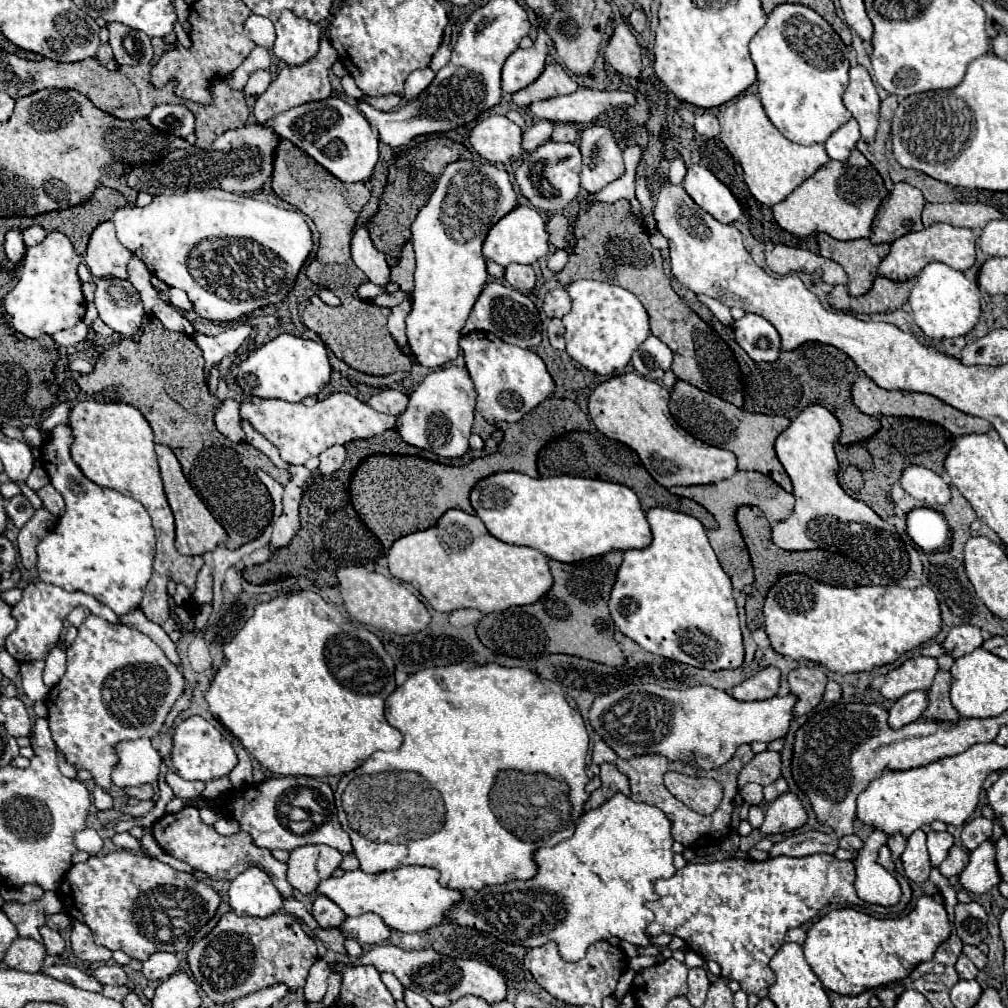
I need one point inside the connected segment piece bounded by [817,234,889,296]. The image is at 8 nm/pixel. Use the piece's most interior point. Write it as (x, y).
(860, 258)

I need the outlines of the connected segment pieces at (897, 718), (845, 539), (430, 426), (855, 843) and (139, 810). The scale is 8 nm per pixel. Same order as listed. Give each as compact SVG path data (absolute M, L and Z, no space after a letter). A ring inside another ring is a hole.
M923 690L909 692L891 706L889 724L891 724L891 728L901 728L909 722L919 720L925 710L927 710L927 692L923 692Z
M807 406L787 430L777 436L775 450L785 472L793 482L795 510L787 520L775 522L773 542L783 550L829 550L839 552L859 562L873 584L899 584L909 570L909 556L895 526L879 518L865 502L853 500L839 486L839 463L833 444L841 432L835 416L819 406ZM835 516L835 518L825 518Z
M465 366L439 368L409 394L407 410L397 418L397 430L411 446L435 452L437 456L445 458L463 456L469 448L475 398L475 386Z
M851 834L851 836L843 836L839 840L839 848L845 848L845 850L861 850L863 848L863 842L859 836Z
M143 800L143 802L139 802L137 806L129 806L129 804L125 804L125 806L121 808L121 812L129 814L129 816L145 816L153 806L155 806L153 800Z

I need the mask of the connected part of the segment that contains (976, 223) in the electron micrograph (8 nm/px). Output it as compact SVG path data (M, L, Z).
M951 202L951 204L925 204L923 224L931 226L937 222L947 222L951 226L963 226L971 230L981 230L989 220L997 220L1003 214L993 206L975 202Z

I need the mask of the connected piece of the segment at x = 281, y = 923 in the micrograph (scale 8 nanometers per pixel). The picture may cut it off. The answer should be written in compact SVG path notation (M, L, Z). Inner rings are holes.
M227 912L203 940L193 944L187 954L195 982L217 1004L237 1000L271 984L287 984L291 992L297 992L303 988L315 958L317 946L301 928L301 922L293 914L279 912L265 918ZM265 940L275 940L279 946L261 946Z

